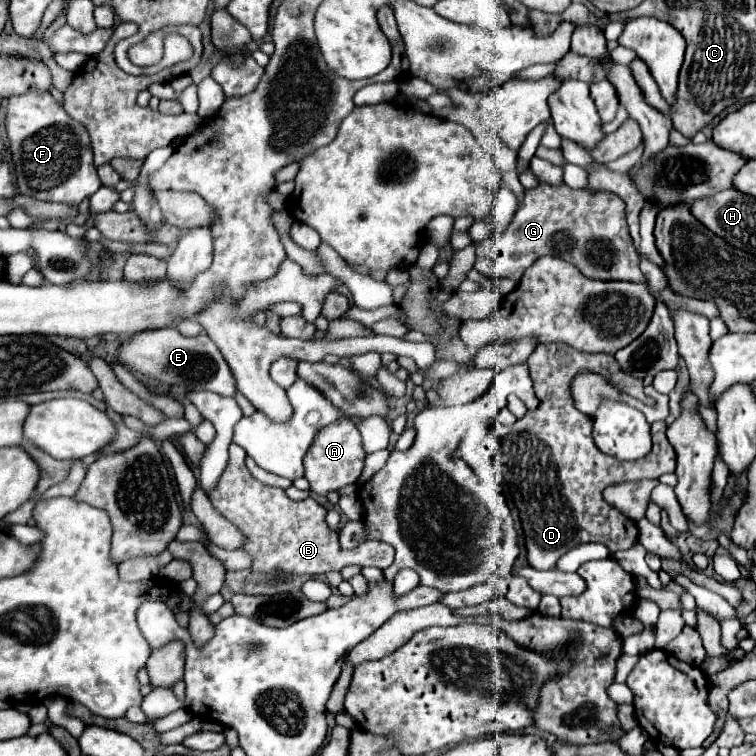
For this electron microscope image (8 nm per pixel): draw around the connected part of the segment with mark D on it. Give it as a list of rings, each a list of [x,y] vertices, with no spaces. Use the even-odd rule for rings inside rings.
[[[538,344],[528,358],[528,366],[540,406],[526,412],[526,416],[516,420],[512,426],[494,428],[500,442],[496,468],[502,472],[512,500],[520,510],[528,562],[536,570],[552,570],[560,556],[586,542],[602,542],[610,548],[610,554],[628,550],[638,540],[636,522],[630,522],[620,510],[606,504],[602,490],[608,484],[660,478],[666,472],[674,472],[676,452],[666,438],[667,424],[664,421],[651,424],[654,448],[648,456],[636,462],[614,460],[596,448],[592,440],[592,420],[574,408],[568,390],[570,382],[576,372],[588,368],[606,376],[612,374],[612,382],[624,388],[628,394],[644,396],[642,380],[622,372],[612,354],[578,352],[568,344]]]

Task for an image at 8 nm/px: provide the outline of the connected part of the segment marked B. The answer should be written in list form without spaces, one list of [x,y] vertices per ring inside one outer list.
[[[230,444],[230,462],[224,470],[218,488],[210,492],[214,508],[236,524],[248,538],[244,550],[252,554],[252,570],[270,576],[294,576],[294,574],[326,574],[330,570],[342,570],[348,564],[376,566],[386,570],[394,562],[394,548],[380,540],[368,540],[356,550],[342,550],[338,534],[326,526],[326,508],[314,498],[304,502],[290,500],[282,488],[272,488],[258,482],[244,464],[246,452],[238,444]]]

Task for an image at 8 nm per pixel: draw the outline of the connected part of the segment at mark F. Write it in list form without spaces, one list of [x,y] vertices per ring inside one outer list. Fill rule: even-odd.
[[[50,92],[10,96],[6,106],[6,136],[10,140],[18,194],[34,200],[78,206],[102,186],[92,164],[92,148],[86,128],[70,118]]]

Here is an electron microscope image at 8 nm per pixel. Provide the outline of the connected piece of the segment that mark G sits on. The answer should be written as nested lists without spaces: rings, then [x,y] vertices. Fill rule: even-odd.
[[[538,184],[532,190],[524,190],[524,198],[508,228],[496,230],[490,238],[476,242],[474,248],[474,268],[492,278],[510,278],[518,282],[528,266],[540,256],[550,254],[574,264],[592,280],[646,282],[638,266],[640,256],[636,258],[636,248],[630,240],[624,202],[614,196],[614,192],[570,188],[568,184]]]

